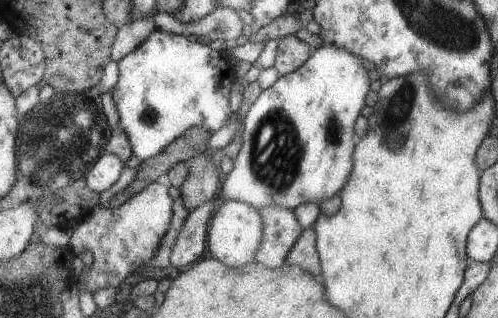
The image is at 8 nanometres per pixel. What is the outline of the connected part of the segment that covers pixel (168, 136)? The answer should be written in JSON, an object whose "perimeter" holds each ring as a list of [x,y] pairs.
{"perimeter":[[[157,28],[136,50],[119,62],[119,69],[119,81],[111,94],[118,110],[120,124],[130,139],[133,154],[142,162],[162,152],[164,147],[180,138],[193,126],[201,126],[212,134],[228,120],[228,92],[230,82],[235,76],[232,76],[232,70],[228,66],[226,78],[226,60],[218,51],[212,50],[211,47],[208,50],[206,44],[200,44],[194,35],[170,34]]]}

